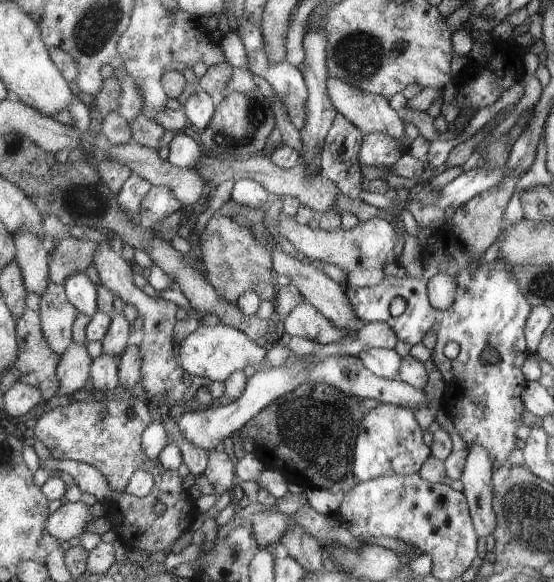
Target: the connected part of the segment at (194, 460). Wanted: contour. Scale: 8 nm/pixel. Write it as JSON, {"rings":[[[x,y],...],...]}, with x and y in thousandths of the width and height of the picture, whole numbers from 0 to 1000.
{"rings":[[[312,711],[298,713],[296,729],[305,744],[307,758],[316,759],[327,775],[329,796],[338,799],[343,813],[363,818],[375,802],[377,777],[336,758],[336,751],[329,747],[329,741],[318,730]]]}

